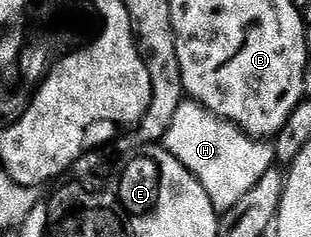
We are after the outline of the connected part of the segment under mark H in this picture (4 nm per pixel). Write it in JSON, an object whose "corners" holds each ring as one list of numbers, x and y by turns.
{"corners":[[189,99,183,100,180,111,176,111,176,119,172,119,172,127,168,127,164,138,164,147,202,184,204,191,208,191,208,199,212,199,219,211,236,207,241,197,256,187,260,175,276,161,269,140,250,137,231,121,209,113,203,105]]}

